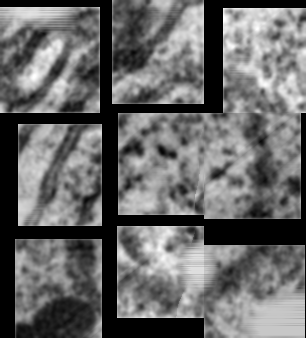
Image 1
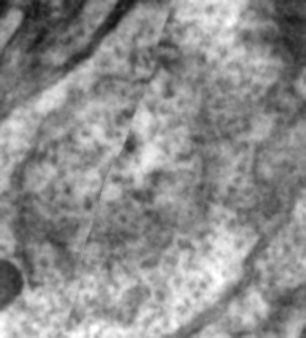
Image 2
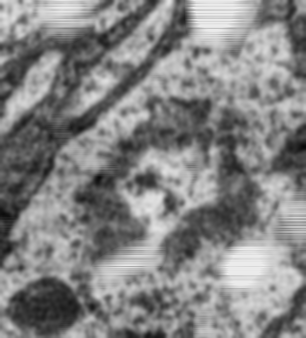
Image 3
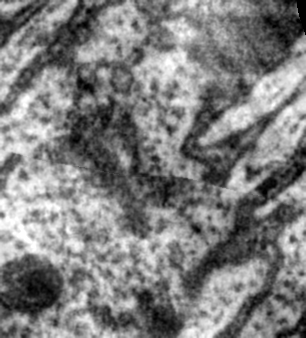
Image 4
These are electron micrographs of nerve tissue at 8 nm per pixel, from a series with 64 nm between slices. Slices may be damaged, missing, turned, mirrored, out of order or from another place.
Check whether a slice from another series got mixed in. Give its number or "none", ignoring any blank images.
none

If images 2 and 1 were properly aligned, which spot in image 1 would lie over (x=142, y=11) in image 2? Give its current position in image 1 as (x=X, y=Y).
(x=194, y=17)

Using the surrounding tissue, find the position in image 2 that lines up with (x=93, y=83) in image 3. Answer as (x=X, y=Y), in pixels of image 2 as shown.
(x=37, y=60)

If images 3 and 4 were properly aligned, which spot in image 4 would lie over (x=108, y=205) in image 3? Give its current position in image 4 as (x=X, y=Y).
(x=85, y=176)

